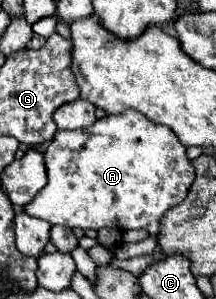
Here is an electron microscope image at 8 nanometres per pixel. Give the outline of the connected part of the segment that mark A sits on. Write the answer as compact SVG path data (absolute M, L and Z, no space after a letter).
M135 110L109 114L89 128L55 132L55 138L45 150L45 170L47 184L41 188L41 194L37 194L37 198L33 198L33 202L23 208L25 214L47 220L49 224L83 230L141 228L149 234L157 234L163 214L183 202L195 180L195 168L187 158L185 146L181 146L173 130L167 126L153 126L153 122Z

